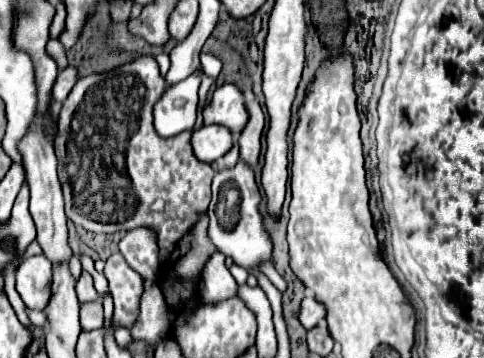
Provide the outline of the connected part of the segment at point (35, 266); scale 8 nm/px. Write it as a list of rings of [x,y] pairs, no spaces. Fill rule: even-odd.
[[[44,256],[26,258],[16,270],[16,290],[26,308],[44,310],[50,298],[52,264]]]

